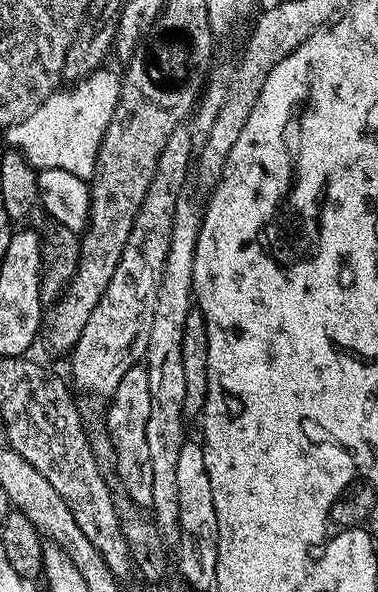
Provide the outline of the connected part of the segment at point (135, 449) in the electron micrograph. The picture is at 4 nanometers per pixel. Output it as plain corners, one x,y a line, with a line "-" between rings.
136,365
123,375
108,402
103,420
113,444
112,464
117,465
117,477
121,480
124,496
142,507
151,506
151,455
147,452
147,414
151,411
151,391
147,369

